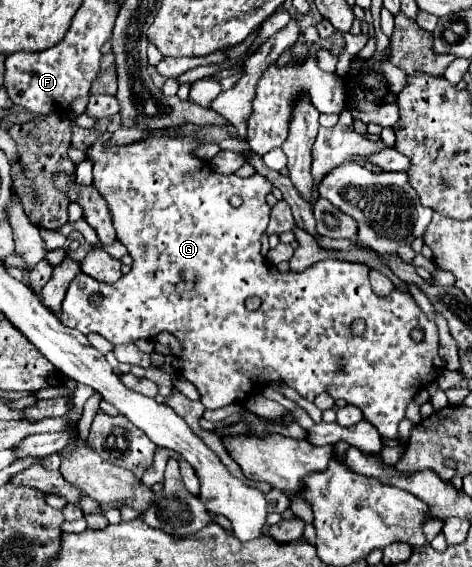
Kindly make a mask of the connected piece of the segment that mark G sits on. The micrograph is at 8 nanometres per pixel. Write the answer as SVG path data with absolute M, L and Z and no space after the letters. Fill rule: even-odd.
M184 126L184 128L170 128L166 130L164 136L160 138L148 138L144 142L134 142L134 144L126 144L126 146L110 146L108 142L98 142L88 150L88 156L94 158L94 184L96 188L100 188L100 192L104 192L104 196L108 196L108 204L112 204L112 216L114 216L114 228L118 232L118 240L128 248L128 254L132 256L132 268L126 276L122 276L116 284L100 284L94 282L92 278L88 278L88 274L78 274L72 284L66 290L66 298L62 302L62 312L60 312L60 322L68 328L80 330L82 334L90 334L96 332L100 336L104 336L110 344L128 344L128 342L136 342L136 340L154 340L160 332L170 332L172 336L178 338L180 342L180 376L184 376L188 382L192 382L198 392L200 392L200 402L208 408L208 410L218 410L222 406L228 404L238 404L242 402L252 392L256 386L266 386L274 380L280 380L284 384L288 384L290 388L294 388L302 398L306 400L314 400L316 394L320 392L328 392L332 398L344 398L348 404L354 404L362 410L364 418L376 426L376 430L380 432L380 436L390 438L390 440L398 440L400 432L398 432L398 424L404 418L406 412L406 404L414 398L416 394L416 384L426 386L430 382L434 382L440 376L440 356L438 356L438 328L434 322L428 320L428 316L420 310L420 306L414 302L414 298L408 292L402 292L398 288L394 288L388 296L378 296L374 294L374 290L370 288L370 280L368 280L368 266L360 264L360 262L342 262L342 260L322 260L312 264L310 268L302 270L302 272L280 272L274 264L270 264L261 254L261 237L266 232L268 220L270 220L270 206L266 201L266 194L272 192L272 184L264 178L264 176L250 176L250 178L238 178L234 174L230 176L222 176L214 170L210 170L210 164L196 158L194 150L202 144L208 142L218 142L224 140L224 128L196 128L196 126ZM238 194L242 198L242 206L234 208L230 204L230 196ZM100 294L102 296L102 304L94 304L92 296ZM248 296L258 296L262 298L262 306L256 312L248 312L244 306L244 300ZM362 318L366 322L366 330L360 336L354 336L350 330L352 320ZM420 326L424 330L424 342L414 342L410 338L410 332Z

